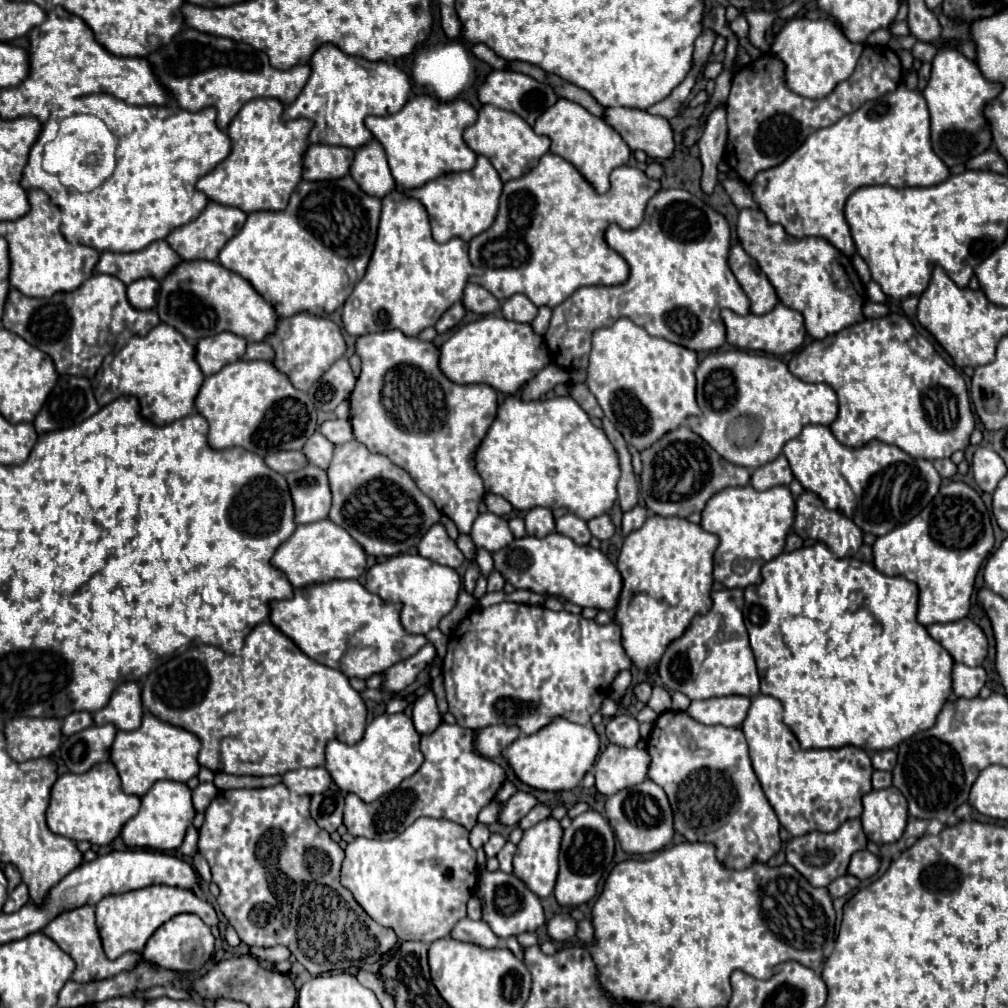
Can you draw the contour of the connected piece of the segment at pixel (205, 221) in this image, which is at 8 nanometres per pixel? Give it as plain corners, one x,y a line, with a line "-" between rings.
208,202
208,206
202,210
202,214
196,220
172,230
166,236
166,242
172,246
172,250
182,260
216,260
222,246
240,230
244,220
246,220
246,214
242,210
224,206
224,204
216,204
216,202

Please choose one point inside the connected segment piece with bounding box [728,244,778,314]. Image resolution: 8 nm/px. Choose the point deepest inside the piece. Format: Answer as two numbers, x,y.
762,297

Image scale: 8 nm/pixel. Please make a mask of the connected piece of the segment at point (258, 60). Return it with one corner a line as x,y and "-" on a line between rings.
182,28
172,38
172,42
162,44
158,50
150,52
146,60
152,66
154,78
162,88
166,88
176,106
190,112
214,106
216,126
222,132
226,132
230,120
238,114
238,110
254,98
266,96
278,98
282,104
290,104
296,100
310,76
308,66
294,66
282,72
272,68
268,56
260,50
254,50
252,46
230,38
204,34
194,28

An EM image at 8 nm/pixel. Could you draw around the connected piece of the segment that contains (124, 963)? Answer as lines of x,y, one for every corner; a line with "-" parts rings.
80,906
80,908
74,908
74,910
62,912
56,918
52,918
42,932
46,936
50,936
76,962
76,970
72,974
72,980
76,980
76,982
112,978
118,972
130,970
136,962
142,960
140,954
124,954
118,960
108,960
104,956
104,950
102,950
102,944
100,944
100,936
98,936
98,928
94,924
94,906

